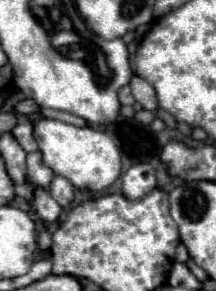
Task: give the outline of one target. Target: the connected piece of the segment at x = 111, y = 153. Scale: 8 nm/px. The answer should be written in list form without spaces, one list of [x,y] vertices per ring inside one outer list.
[[[41,119],[35,123],[35,139],[45,165],[49,165],[55,175],[69,179],[77,189],[101,191],[113,185],[122,174],[121,147],[110,132],[93,127],[81,129],[55,119]]]

